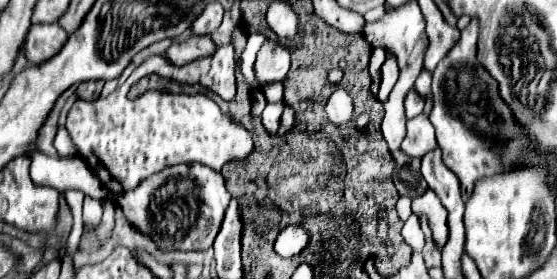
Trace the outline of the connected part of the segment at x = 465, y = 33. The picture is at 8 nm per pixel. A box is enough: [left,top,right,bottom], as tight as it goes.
[429,20,527,200]

